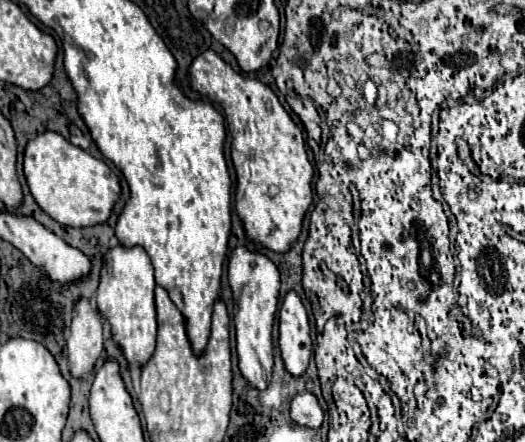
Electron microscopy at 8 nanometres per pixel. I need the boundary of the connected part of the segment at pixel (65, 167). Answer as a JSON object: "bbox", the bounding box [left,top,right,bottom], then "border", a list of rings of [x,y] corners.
{"bbox":[24,132,122,228],"border":[[[44,132],[28,142],[24,152],[24,176],[38,206],[58,224],[70,228],[104,224],[122,194],[118,176],[102,160],[70,144],[56,132]]]}

